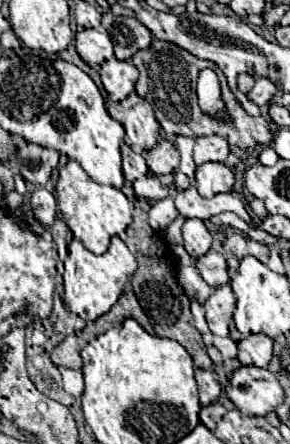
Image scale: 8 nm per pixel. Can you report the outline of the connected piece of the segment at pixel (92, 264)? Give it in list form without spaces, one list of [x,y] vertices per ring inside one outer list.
[[[113,236],[109,250],[101,256],[89,252],[79,240],[73,240],[71,244],[61,240],[57,245],[59,258],[65,262],[65,272],[62,275],[65,280],[63,302],[69,306],[71,312],[81,316],[83,320],[97,320],[117,302],[117,298],[123,292],[123,286],[135,274],[137,270],[135,256],[129,252],[129,248],[119,236]]]

